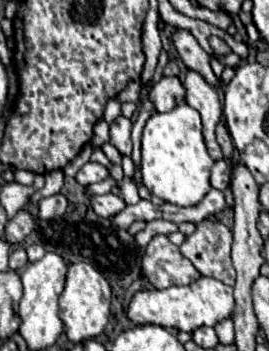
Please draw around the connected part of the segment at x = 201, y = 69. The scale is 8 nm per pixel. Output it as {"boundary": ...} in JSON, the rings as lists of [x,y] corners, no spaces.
{"boundary":[[[176,30],[174,44],[188,70],[194,70],[200,76],[206,76],[206,80],[210,80],[214,88],[220,86],[220,78],[216,78],[216,74],[210,68],[210,56],[200,48],[196,38],[188,30]]]}

